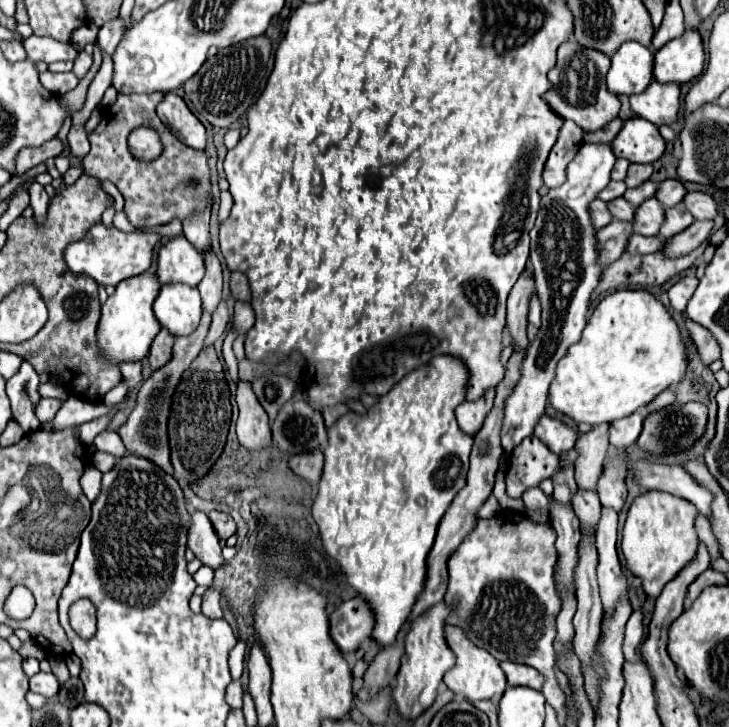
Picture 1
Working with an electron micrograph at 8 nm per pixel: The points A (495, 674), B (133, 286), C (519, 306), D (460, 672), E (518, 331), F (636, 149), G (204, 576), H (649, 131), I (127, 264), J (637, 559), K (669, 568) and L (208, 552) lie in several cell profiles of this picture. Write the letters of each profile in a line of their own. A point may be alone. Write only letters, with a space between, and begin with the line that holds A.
A D
B
C E
F H
G
I
J K
L

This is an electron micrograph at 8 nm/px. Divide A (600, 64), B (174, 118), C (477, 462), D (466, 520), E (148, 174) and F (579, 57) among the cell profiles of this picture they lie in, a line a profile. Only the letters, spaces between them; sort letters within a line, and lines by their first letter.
A F
B
C D
E

